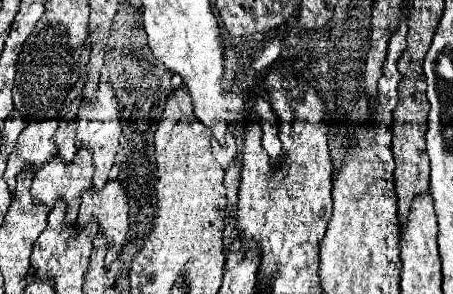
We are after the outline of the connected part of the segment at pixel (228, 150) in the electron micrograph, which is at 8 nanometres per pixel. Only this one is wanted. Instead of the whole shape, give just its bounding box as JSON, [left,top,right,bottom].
[212,133,236,169]

